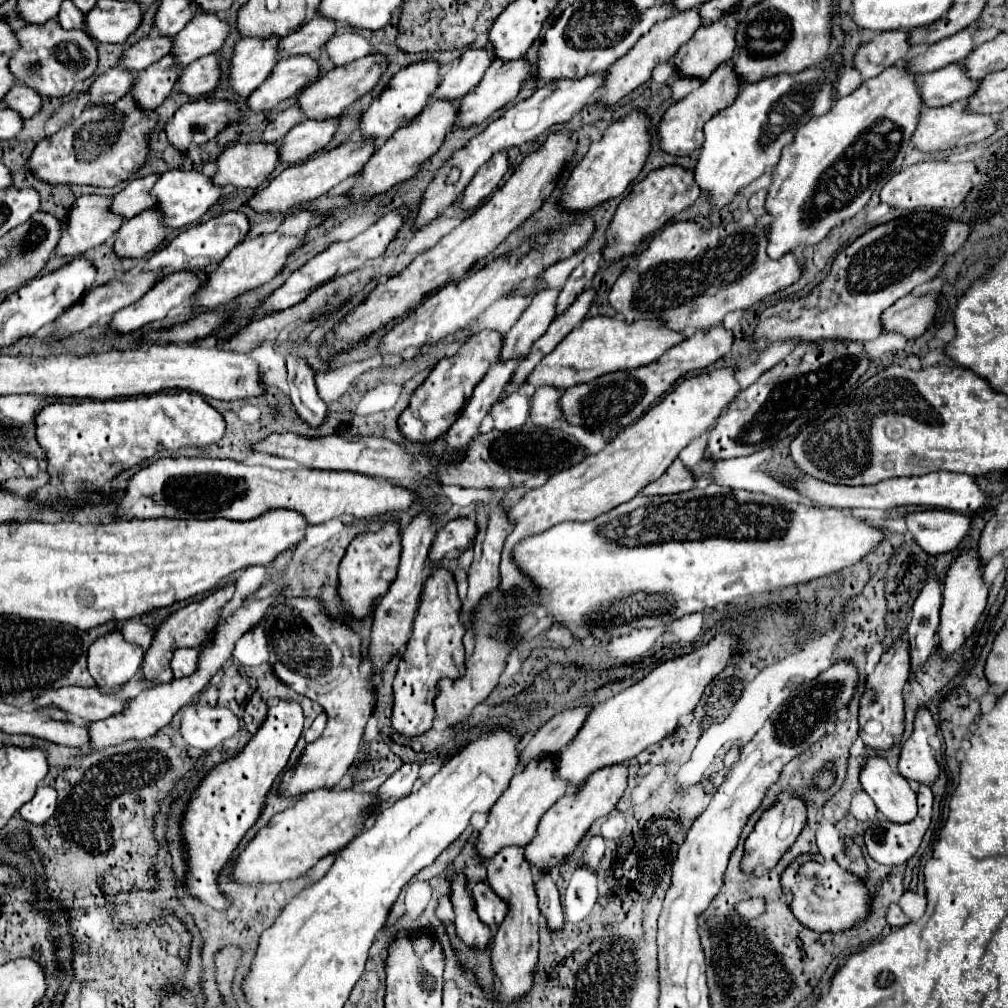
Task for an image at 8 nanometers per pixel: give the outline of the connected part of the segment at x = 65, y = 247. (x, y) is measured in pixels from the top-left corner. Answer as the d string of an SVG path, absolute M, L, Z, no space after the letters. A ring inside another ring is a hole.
M81 196L75 200L75 204L71 206L71 212L63 224L63 230L61 230L61 240L55 248L55 254L57 256L81 256L85 254L87 250L95 248L95 246L101 246L105 242L111 242L117 228L121 226L123 218L109 212L109 204L111 200L107 200L105 196Z

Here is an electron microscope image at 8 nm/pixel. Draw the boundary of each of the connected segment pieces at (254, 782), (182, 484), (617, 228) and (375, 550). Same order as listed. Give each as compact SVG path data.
M275 698L269 702L269 708L267 706L267 716L263 720L263 724L259 726L259 730L251 736L251 740L239 750L239 754L235 754L233 758L229 760L223 760L219 764L215 764L207 774L205 778L199 782L199 786L191 792L191 798L183 810L183 818L181 818L181 840L183 840L183 860L185 860L185 866L187 866L187 872L185 872L185 878L183 878L183 884L185 884L185 890L187 890L187 896L191 898L197 898L201 900L203 904L207 906L213 906L213 908L225 908L229 904L229 900L221 894L219 886L217 886L217 874L221 872L221 868L227 864L231 852L239 846L241 838L245 836L245 832L255 824L255 820L259 818L261 814L261 808L263 808L263 802L265 802L265 796L273 784L273 780L281 774L281 770L285 768L287 760L289 760L289 754L293 752L299 736L301 736L301 730L303 730L303 710L297 702L293 700L285 700L285 704L277 704L277 700L281 698Z
M163 458L141 468L125 488L125 498L119 502L121 518L229 518L229 520L253 520L269 510L285 508L301 512L309 524L323 524L341 514L369 518L385 512L405 512L417 504L417 494L409 488L391 484L387 480L375 480L355 472L331 472L331 470L271 470L265 466L247 466L233 460L209 460L209 458Z
M665 166L657 168L647 174L645 180L633 186L627 198L621 200L609 228L605 234L605 262L615 264L623 256L633 254L639 244L651 236L655 230L663 228L667 222L671 222L679 212L693 206L699 198L699 186L693 184L693 174L681 166Z
M387 524L379 534L371 534L371 532L361 534L349 544L347 554L339 564L337 598L339 598L341 606L353 618L369 616L377 598L387 594L387 590L389 590L389 586L397 574L399 554L401 554L401 538L399 538L399 526L397 524Z

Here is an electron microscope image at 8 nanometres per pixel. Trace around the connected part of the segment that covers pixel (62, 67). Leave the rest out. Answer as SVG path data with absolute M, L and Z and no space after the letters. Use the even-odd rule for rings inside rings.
M57 20L47 24L27 24L17 32L19 50L9 60L15 84L33 88L39 96L67 96L75 84L93 76L97 68L97 42L83 30L65 30Z

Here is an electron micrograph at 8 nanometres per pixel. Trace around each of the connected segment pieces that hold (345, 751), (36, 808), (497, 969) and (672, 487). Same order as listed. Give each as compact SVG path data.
M293 598L289 610L267 620L267 642L271 652L271 666L279 680L295 692L317 700L329 714L325 732L313 744L307 744L297 764L289 768L279 784L279 794L287 798L301 798L317 788L333 788L347 774L357 760L361 736L367 720L373 714L375 690L369 678L361 678L359 636L345 624L331 620L321 610L313 610L317 600Z
M39 786L35 796L19 810L19 816L29 824L43 826L51 818L55 802L57 802L57 792L49 786Z
M509 846L503 848L495 858L487 860L487 882L493 888L493 892L509 906L507 918L499 926L491 944L491 966L497 982L495 998L501 1004L515 1004L521 1002L533 988L533 970L539 952L539 918L541 918L537 908L533 872L529 864L525 864L523 848Z
M675 460L661 478L657 478L655 482L651 482L649 486L645 486L641 490L641 494L645 496L657 496L657 494L679 494L685 490L691 490L697 486L697 478L695 474L681 462Z

